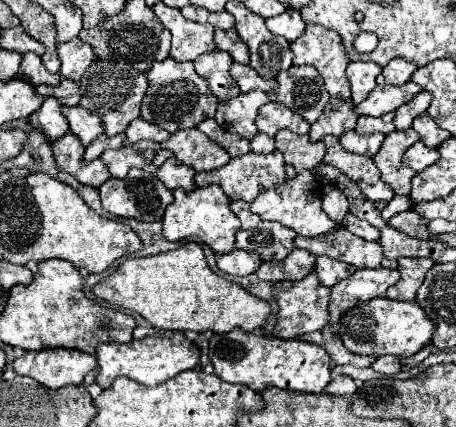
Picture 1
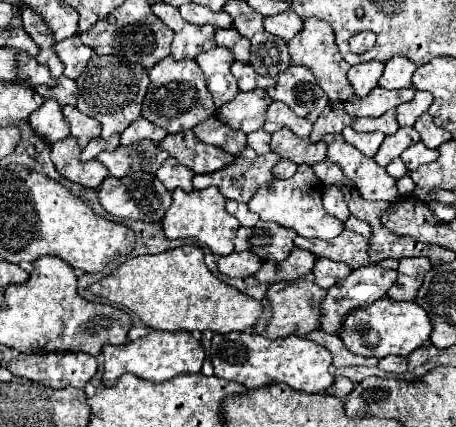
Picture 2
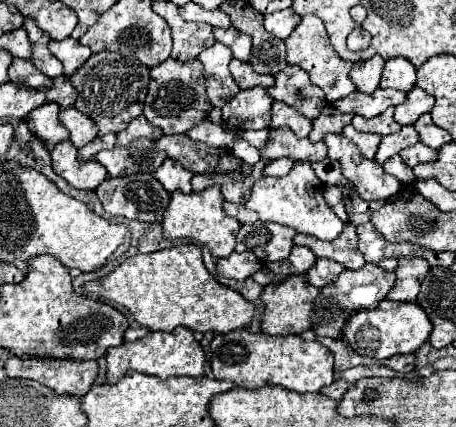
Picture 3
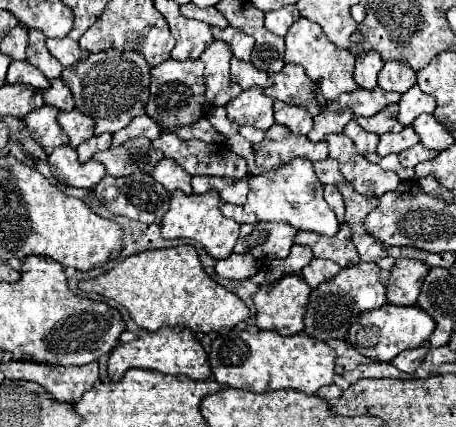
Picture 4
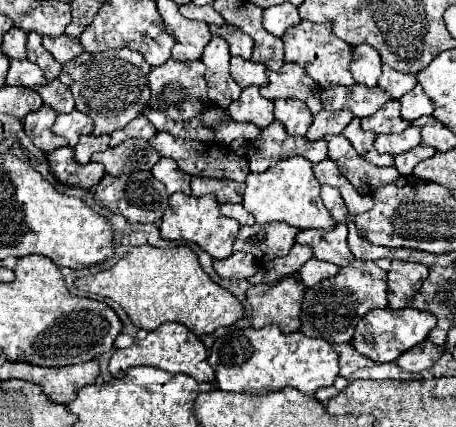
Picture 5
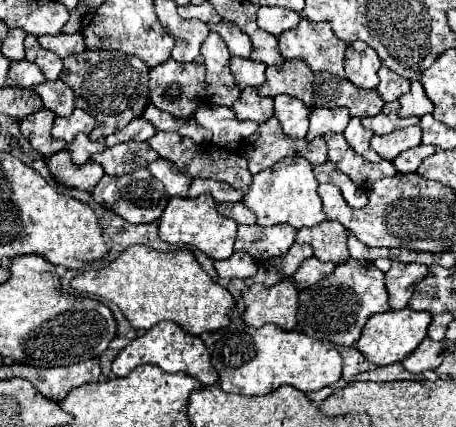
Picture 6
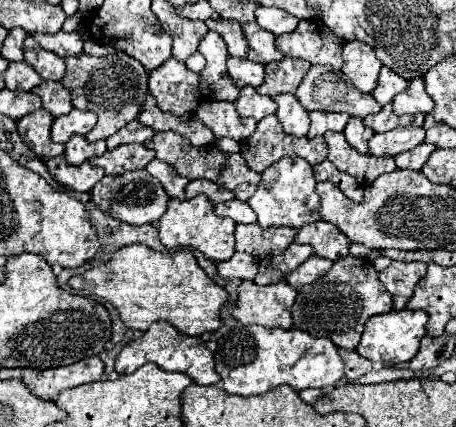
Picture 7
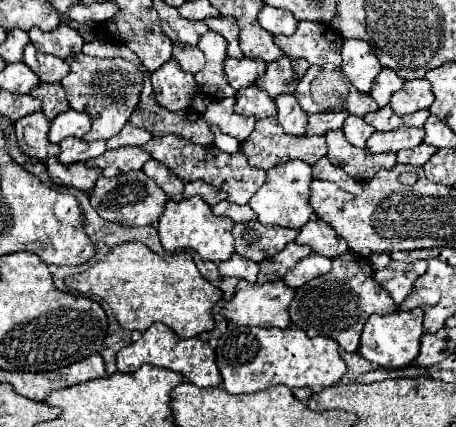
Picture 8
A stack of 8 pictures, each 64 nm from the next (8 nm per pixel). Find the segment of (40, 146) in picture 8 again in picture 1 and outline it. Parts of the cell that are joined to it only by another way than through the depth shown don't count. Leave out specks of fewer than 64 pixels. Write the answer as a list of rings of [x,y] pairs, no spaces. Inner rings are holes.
[[[46,98],[44,104],[40,106],[38,112],[32,114],[30,122],[36,130],[40,130],[42,134],[48,136],[48,140],[58,140],[60,136],[64,136],[68,132],[68,120],[62,114],[62,106],[56,98]]]

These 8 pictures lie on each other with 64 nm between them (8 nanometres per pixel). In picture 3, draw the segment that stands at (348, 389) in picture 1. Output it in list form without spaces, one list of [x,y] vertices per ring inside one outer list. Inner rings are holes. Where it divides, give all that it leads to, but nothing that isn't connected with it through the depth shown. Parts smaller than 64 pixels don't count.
[[[336,380],[336,382],[332,382],[330,386],[324,386],[320,392],[326,394],[326,396],[330,396],[332,400],[340,400],[340,398],[344,396],[346,390],[348,390],[348,382],[344,382],[344,380]]]

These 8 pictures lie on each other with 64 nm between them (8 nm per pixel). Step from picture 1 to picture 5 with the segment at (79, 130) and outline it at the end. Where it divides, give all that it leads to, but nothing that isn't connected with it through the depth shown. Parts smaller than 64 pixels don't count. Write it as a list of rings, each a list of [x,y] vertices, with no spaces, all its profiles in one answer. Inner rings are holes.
[[[74,110],[70,114],[58,114],[58,118],[52,126],[52,132],[56,132],[58,136],[64,136],[70,146],[74,146],[80,136],[92,134],[92,130],[94,130],[92,118],[78,110]]]

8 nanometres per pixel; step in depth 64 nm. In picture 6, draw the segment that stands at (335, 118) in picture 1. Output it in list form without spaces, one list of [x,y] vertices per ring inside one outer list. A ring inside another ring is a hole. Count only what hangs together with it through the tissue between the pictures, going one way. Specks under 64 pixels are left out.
[[[312,108],[310,110],[310,130],[306,134],[308,140],[314,140],[316,136],[324,136],[326,132],[344,132],[344,128],[350,122],[350,114],[346,108]]]

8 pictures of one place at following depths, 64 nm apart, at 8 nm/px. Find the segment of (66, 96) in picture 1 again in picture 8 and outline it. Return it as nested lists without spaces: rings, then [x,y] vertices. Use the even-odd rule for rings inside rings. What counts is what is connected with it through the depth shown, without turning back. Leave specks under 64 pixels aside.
[[[60,82],[38,84],[36,88],[30,90],[30,94],[34,98],[42,100],[42,112],[44,112],[44,116],[48,116],[48,120],[52,120],[54,116],[58,116],[60,112],[70,110],[68,100],[66,100],[66,92],[64,92],[64,88],[62,88]]]

